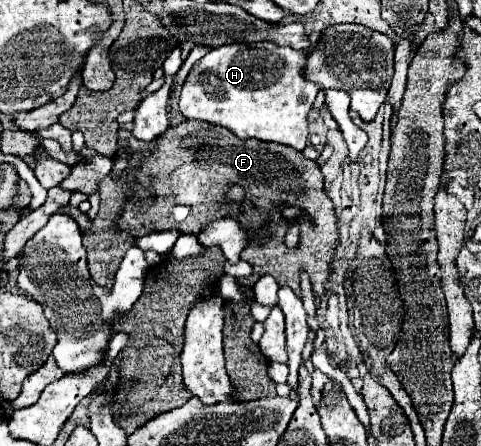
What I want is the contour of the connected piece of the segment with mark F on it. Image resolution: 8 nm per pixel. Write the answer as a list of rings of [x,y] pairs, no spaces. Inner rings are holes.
[[[184,121],[182,125],[178,127],[172,127],[168,129],[162,137],[156,139],[156,147],[154,147],[154,141],[152,143],[144,143],[144,141],[138,141],[130,131],[126,129],[120,129],[118,131],[118,147],[119,149],[130,149],[132,153],[140,153],[140,155],[146,155],[144,159],[144,165],[142,169],[138,169],[132,177],[138,179],[138,183],[148,183],[152,185],[152,177],[154,177],[154,191],[160,191],[156,203],[154,203],[154,197],[148,197],[144,195],[140,189],[132,187],[134,189],[134,197],[130,199],[130,203],[124,207],[124,213],[118,221],[120,229],[130,233],[130,235],[146,235],[146,233],[152,233],[152,231],[168,231],[168,229],[178,229],[180,231],[180,223],[174,221],[170,217],[170,211],[174,205],[188,205],[192,207],[192,213],[182,221],[182,233],[190,233],[190,235],[198,235],[202,225],[208,225],[216,219],[222,219],[222,217],[236,217],[242,227],[250,233],[258,233],[258,231],[268,231],[272,229],[272,237],[266,239],[264,245],[260,243],[250,243],[242,254],[240,259],[242,261],[248,261],[252,265],[252,275],[250,277],[240,277],[236,279],[240,285],[246,285],[246,287],[254,287],[254,283],[258,281],[258,277],[262,275],[272,275],[276,279],[278,285],[288,285],[298,297],[300,297],[300,279],[298,279],[298,273],[300,269],[306,269],[308,275],[310,275],[310,281],[312,281],[312,289],[316,295],[324,295],[324,281],[328,279],[330,275],[330,263],[334,261],[336,257],[336,245],[338,245],[338,227],[336,227],[336,215],[334,215],[334,207],[332,207],[332,201],[328,199],[326,191],[324,191],[324,183],[322,183],[322,175],[320,175],[320,169],[314,165],[314,161],[308,161],[300,151],[296,149],[290,149],[286,145],[280,145],[280,143],[266,143],[266,141],[258,141],[258,139],[238,139],[234,137],[234,133],[230,133],[226,127],[220,127],[220,125],[210,125],[210,123],[204,123],[204,121]],[[232,185],[240,185],[244,189],[244,201],[236,207],[236,213],[240,215],[232,215],[232,203],[226,203],[226,191],[232,187]],[[284,205],[290,205],[290,207],[300,207],[304,213],[304,221],[306,225],[302,225],[302,231],[300,231],[300,245],[296,249],[288,249],[284,245],[284,235],[286,235],[286,223],[282,221],[284,217],[280,215],[282,213],[282,207]]]

